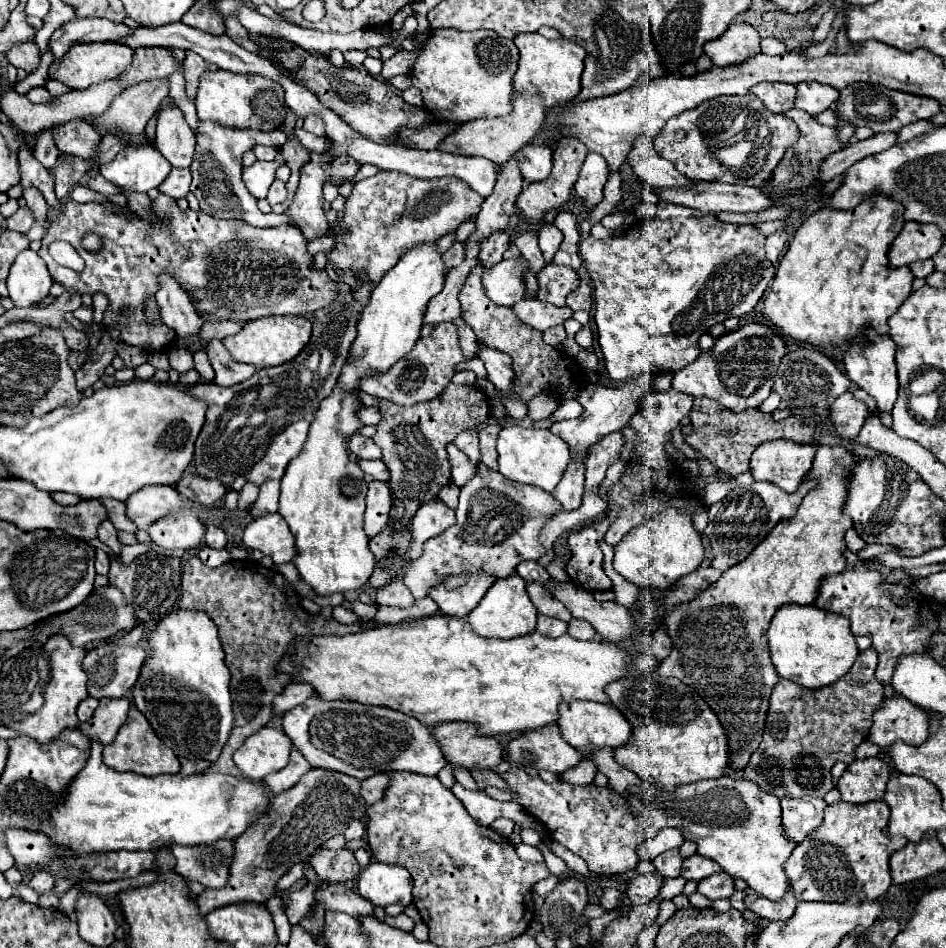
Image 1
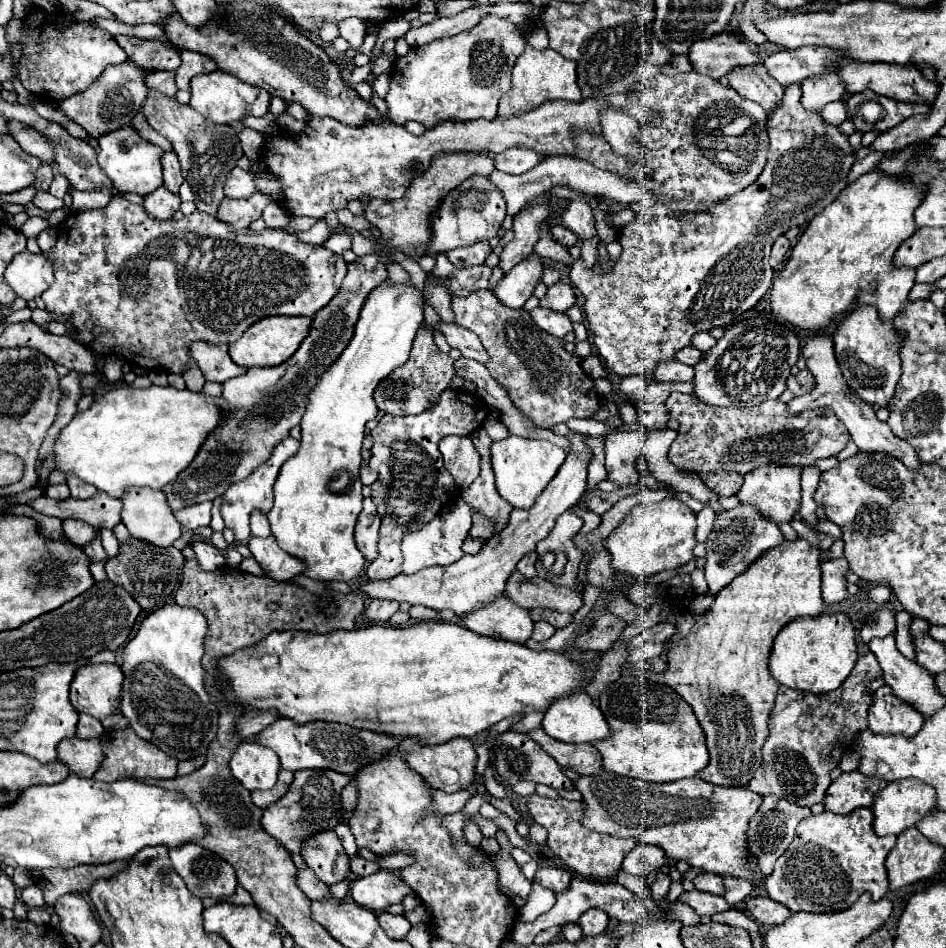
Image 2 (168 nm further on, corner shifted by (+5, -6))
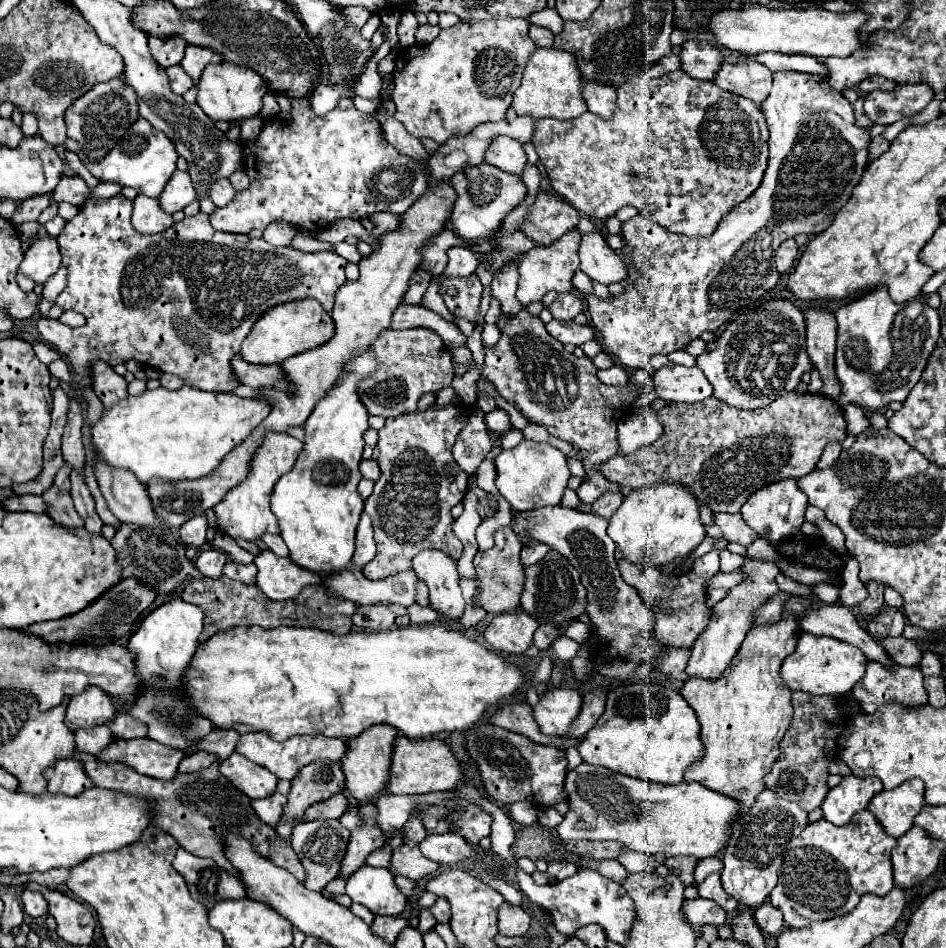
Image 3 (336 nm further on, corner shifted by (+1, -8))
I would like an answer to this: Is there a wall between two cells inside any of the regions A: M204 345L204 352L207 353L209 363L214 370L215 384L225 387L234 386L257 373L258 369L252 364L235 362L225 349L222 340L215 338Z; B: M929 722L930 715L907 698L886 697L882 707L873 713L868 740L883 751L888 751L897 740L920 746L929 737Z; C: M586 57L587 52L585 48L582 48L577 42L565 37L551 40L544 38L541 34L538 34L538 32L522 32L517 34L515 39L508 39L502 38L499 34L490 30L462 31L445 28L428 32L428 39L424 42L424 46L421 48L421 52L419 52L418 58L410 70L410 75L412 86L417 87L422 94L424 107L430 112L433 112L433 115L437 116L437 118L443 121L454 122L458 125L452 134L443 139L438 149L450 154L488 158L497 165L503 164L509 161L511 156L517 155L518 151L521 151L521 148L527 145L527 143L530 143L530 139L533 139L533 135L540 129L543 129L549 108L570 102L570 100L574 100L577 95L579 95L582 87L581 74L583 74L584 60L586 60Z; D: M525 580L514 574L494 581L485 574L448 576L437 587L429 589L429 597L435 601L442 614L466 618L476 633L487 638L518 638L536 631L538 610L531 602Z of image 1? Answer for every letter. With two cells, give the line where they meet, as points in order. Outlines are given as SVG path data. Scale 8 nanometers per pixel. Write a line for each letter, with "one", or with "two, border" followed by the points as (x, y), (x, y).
A: one
B: one
C: two, border (513, 39), (519, 57), (512, 76), (512, 108), (503, 116), (478, 117), (457, 124)
D: two, border (494, 581), (480, 599), (466, 617)

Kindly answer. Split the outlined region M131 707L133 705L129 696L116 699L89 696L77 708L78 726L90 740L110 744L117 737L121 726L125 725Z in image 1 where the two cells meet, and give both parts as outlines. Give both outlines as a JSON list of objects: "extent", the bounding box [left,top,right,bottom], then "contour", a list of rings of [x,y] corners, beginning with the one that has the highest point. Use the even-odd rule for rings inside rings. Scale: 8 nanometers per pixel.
[{"extent":[77,697,99,723],"contour":[[[87,697],[84,701],[79,703],[79,707],[77,708],[77,716],[80,723],[85,723],[92,719],[93,713],[99,707],[99,699],[95,697]]]},{"extent":[78,696,133,745],"contour":[[[129,696],[116,699],[99,699],[99,707],[92,719],[78,724],[86,736],[92,741],[100,741],[106,745],[115,740],[119,729],[125,725],[129,709],[133,707]]]}]

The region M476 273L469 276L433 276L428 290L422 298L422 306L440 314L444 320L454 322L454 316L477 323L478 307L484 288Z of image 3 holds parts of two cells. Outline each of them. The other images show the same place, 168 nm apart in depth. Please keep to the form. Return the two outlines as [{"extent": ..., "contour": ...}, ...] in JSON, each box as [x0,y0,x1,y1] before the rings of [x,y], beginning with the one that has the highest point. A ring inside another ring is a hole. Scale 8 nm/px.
[{"extent":[438,273,484,323],"contour":[[[476,273],[469,276],[448,277],[438,276],[440,291],[448,310],[456,316],[477,323],[479,319],[478,307],[484,288]]]},{"extent":[422,276,454,322],"contour":[[[438,276],[432,277],[430,282],[430,286],[428,286],[428,290],[424,293],[424,298],[422,298],[422,306],[426,306],[429,310],[436,312],[436,314],[440,314],[444,320],[448,320],[449,322],[454,322],[453,314],[448,310],[447,306],[445,305],[444,298],[442,298],[442,294],[439,293],[440,291],[440,282],[438,282]]]}]

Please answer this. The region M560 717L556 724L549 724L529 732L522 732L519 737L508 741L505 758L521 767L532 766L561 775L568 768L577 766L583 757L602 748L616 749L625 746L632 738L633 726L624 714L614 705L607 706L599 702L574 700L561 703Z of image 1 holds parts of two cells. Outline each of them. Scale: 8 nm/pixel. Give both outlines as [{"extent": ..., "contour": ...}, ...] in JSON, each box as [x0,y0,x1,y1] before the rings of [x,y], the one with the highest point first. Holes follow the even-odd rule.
[{"extent":[556,700,633,757],"contour":[[[574,700],[561,703],[559,712],[560,717],[556,724],[559,725],[563,739],[581,752],[584,757],[602,748],[620,748],[632,738],[633,726],[614,705],[607,706],[599,702]]]},{"extent":[505,724,584,775],"contour":[[[549,724],[508,741],[505,758],[521,767],[532,766],[561,775],[568,768],[577,766],[584,755],[563,739],[559,725]]]}]

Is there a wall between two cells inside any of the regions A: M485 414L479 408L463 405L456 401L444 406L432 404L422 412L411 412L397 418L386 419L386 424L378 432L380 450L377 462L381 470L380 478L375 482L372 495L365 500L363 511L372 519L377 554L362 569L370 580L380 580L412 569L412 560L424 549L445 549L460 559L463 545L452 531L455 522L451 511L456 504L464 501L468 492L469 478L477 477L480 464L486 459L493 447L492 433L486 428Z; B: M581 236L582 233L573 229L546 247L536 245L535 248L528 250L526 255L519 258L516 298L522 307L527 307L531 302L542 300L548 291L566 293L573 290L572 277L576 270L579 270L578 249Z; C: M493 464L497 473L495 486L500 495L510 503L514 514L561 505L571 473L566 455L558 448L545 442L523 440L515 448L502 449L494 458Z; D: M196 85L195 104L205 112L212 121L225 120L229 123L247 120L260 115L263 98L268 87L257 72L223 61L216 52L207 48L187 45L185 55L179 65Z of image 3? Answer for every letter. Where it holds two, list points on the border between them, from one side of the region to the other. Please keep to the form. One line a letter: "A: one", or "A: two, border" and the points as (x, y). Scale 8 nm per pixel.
A: two, border (472, 409), (469, 421), (455, 437), (450, 449), (455, 463), (469, 477)
B: one
C: one
D: two, border (222, 62), (210, 63), (201, 72), (196, 84)

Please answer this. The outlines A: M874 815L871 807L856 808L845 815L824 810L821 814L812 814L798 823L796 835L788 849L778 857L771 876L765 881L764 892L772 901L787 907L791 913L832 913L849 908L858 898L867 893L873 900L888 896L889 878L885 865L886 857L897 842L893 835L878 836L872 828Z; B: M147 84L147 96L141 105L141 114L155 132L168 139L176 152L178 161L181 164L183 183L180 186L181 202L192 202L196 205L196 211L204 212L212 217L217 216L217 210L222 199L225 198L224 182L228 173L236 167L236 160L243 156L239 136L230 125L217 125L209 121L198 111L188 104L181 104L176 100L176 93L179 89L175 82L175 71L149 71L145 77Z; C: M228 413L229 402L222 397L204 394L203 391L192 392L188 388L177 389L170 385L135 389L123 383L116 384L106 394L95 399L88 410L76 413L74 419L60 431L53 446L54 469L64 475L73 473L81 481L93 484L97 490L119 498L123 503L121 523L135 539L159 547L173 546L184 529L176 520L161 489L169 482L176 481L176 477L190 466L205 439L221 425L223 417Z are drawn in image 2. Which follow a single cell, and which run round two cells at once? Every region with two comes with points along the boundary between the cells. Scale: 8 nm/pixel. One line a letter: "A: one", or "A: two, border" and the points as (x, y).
A: one
B: two, border (147, 89), (153, 88), (174, 97)
C: two, border (160, 490), (147, 486), (129, 487), (119, 499)

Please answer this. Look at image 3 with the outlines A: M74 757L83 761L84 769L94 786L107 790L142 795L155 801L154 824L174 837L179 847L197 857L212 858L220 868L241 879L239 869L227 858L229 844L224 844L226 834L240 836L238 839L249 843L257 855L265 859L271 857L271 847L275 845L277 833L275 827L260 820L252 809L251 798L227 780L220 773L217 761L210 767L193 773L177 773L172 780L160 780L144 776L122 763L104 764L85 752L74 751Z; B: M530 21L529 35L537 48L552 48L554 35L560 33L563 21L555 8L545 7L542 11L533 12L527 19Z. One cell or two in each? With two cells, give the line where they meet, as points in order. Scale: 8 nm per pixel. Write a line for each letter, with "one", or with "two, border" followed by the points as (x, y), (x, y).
A: one
B: two, border (530, 25), (545, 26), (553, 35)

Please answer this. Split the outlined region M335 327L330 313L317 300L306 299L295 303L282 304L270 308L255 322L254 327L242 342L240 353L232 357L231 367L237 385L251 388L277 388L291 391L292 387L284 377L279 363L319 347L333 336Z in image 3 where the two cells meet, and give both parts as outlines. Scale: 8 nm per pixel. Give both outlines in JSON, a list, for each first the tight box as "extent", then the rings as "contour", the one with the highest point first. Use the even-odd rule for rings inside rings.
[{"extent":[239,299,334,364],"contour":[[[306,299],[282,304],[268,309],[255,322],[250,334],[242,342],[239,355],[249,364],[279,364],[295,354],[301,354],[328,342],[332,338],[334,330],[330,313],[326,313],[317,300]]]},{"extent":[231,354,292,390],"contour":[[[235,354],[232,357],[231,367],[237,385],[247,385],[257,389],[265,387],[292,390],[291,384],[287,381],[287,377],[284,377],[279,364],[249,364],[239,354]]]}]

